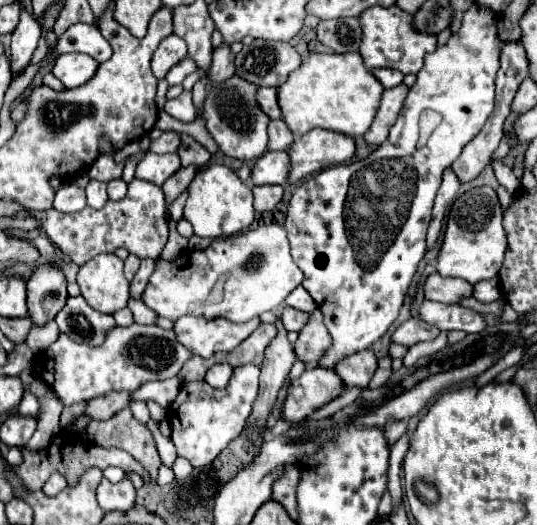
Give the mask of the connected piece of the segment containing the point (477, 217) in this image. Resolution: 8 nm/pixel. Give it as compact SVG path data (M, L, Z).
M483 186L461 194L449 210L445 240L437 256L437 272L441 276L463 278L469 284L477 284L499 274L499 268L505 260L505 252L507 232L503 228L503 212L497 192L489 186Z

